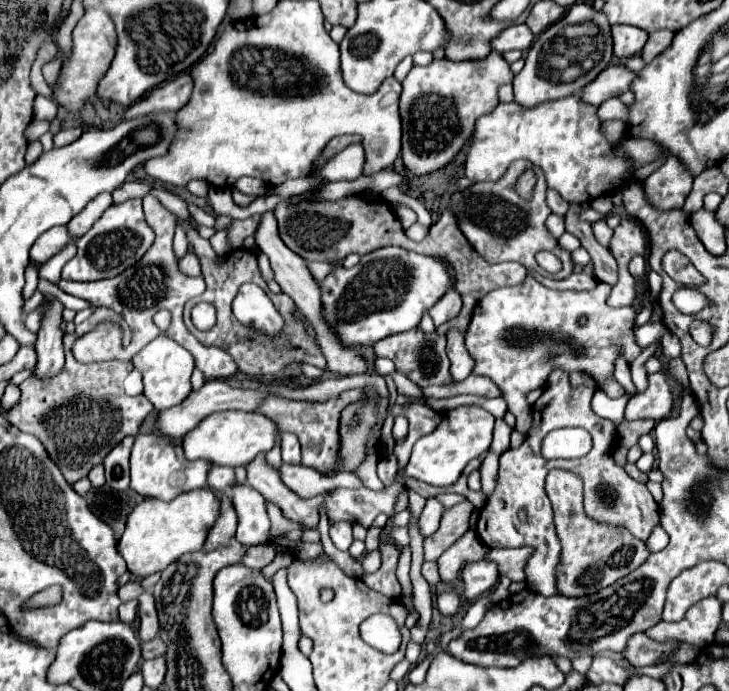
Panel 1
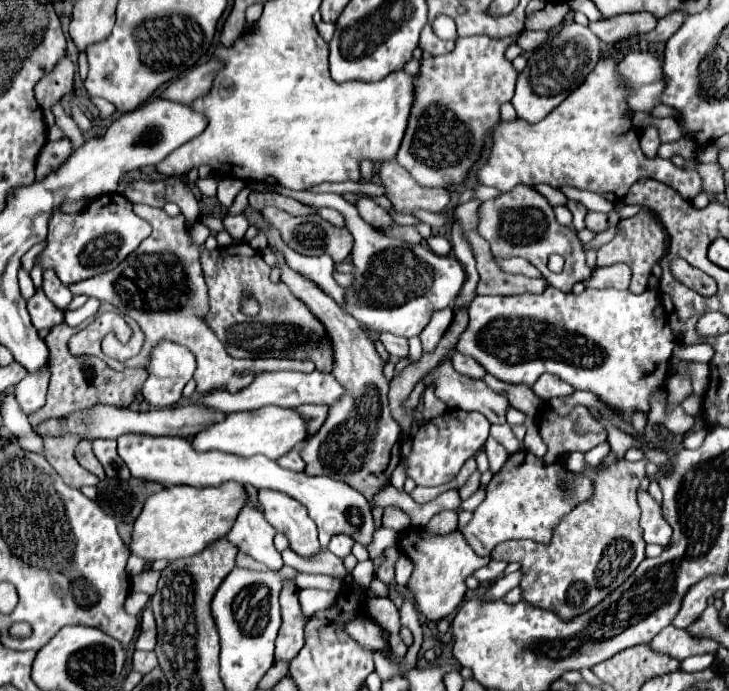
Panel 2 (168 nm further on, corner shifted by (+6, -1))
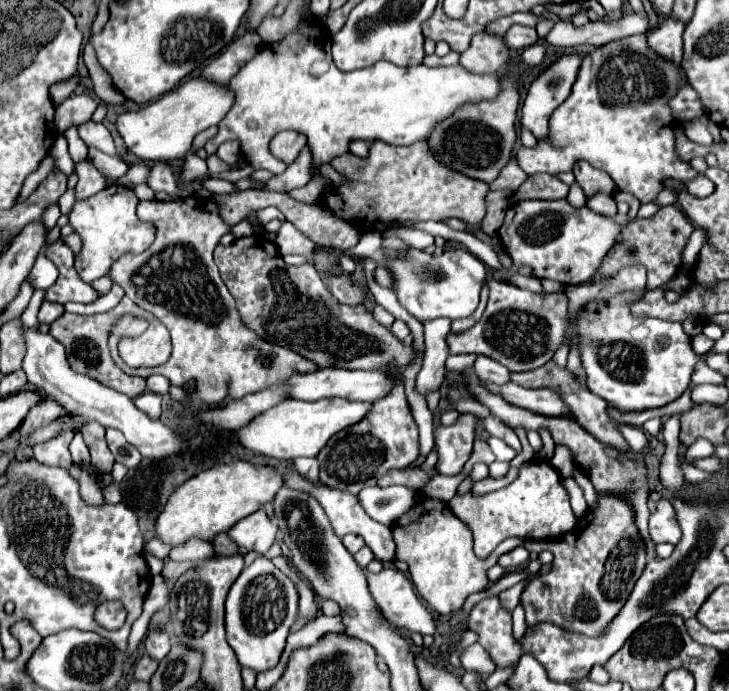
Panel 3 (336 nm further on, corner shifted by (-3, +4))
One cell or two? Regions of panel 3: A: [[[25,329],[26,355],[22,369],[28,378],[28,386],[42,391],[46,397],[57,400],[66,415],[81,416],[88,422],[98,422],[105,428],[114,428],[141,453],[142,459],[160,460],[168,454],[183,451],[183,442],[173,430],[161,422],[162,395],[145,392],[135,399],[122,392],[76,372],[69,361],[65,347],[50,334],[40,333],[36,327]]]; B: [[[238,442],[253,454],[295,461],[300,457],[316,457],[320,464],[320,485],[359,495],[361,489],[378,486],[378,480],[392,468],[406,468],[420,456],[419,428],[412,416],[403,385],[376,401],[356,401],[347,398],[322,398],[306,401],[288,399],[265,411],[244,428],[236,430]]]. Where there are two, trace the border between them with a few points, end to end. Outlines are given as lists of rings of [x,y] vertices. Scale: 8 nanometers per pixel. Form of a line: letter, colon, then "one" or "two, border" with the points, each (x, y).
A: two, border (134, 399), (133, 402), (140, 409), (151, 418), (159, 420)
B: two, border (371, 402), (371, 411), (368, 414), (359, 422), (334, 434), (316, 456)

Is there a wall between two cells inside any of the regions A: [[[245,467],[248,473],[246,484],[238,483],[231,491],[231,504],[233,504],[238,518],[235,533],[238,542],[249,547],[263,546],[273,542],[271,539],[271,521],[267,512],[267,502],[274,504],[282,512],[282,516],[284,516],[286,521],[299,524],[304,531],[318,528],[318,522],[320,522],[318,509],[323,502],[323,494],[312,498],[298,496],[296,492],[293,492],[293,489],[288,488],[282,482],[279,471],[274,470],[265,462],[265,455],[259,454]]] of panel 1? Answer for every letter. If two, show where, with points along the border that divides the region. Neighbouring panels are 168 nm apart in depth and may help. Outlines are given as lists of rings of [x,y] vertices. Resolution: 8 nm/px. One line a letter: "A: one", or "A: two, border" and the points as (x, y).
A: two, border (246, 484), (256, 490), (266, 502)

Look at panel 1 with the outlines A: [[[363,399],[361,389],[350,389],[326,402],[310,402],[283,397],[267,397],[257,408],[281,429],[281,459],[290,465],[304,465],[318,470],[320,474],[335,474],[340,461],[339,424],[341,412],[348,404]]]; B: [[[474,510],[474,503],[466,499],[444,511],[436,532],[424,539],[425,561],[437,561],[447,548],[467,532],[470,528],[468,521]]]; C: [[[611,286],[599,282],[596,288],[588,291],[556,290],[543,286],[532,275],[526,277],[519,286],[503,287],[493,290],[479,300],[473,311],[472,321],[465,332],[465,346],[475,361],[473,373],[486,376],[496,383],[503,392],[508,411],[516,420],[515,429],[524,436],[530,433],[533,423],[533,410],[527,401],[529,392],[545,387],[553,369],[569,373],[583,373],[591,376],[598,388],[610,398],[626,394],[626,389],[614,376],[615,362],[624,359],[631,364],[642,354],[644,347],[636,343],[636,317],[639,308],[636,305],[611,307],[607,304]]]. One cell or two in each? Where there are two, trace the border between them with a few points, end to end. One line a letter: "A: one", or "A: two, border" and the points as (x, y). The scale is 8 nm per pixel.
A: two, border (281, 431), (290, 431), (296, 436), (300, 445), (301, 464)
B: one
C: one

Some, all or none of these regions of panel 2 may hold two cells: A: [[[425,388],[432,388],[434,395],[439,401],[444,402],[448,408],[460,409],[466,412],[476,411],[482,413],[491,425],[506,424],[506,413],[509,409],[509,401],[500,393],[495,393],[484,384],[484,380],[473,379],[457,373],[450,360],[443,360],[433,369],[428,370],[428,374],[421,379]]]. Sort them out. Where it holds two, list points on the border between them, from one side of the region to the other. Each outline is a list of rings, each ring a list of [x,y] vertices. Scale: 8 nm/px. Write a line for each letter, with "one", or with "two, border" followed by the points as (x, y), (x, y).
A: one

